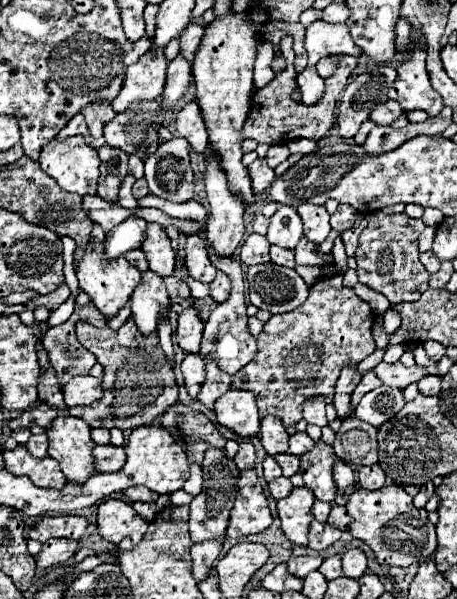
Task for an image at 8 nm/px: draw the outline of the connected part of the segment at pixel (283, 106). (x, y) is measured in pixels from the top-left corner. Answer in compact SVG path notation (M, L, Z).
M291 36L281 38L281 52L283 52L283 58L287 60L287 70L277 74L273 78L273 82L269 82L265 88L255 90L255 96L251 100L251 112L249 112L249 118L243 126L243 136L253 138L259 144L269 144L269 146L289 144L291 140L297 140L297 138L319 140L319 138L327 136L329 128L333 126L333 122L335 122L335 116L333 116L335 104L337 104L341 92L345 90L347 82L353 74L353 68L357 66L359 60L355 56L345 56L339 62L336 71L327 78L323 100L317 106L299 106L291 100L291 90L297 86L297 72L293 68L293 38Z

